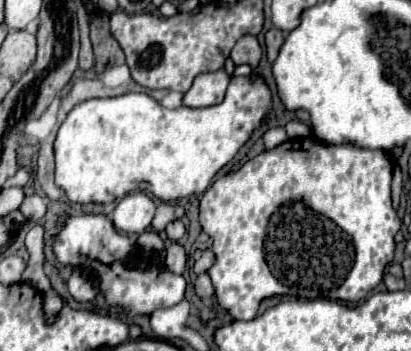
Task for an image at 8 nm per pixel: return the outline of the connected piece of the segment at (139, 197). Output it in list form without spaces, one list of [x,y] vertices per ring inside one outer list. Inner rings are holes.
[[[144,192],[128,194],[112,212],[116,228],[124,234],[142,234],[150,228],[156,204]]]

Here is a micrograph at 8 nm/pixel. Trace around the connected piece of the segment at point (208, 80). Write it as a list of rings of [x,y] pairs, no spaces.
[[[224,70],[196,76],[192,88],[184,94],[184,106],[206,108],[220,104],[224,100],[226,86],[228,86],[228,74]]]

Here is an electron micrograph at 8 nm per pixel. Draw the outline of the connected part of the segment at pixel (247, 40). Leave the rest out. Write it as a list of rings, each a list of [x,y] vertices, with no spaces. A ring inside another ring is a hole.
[[[244,36],[234,46],[230,58],[232,58],[234,66],[248,64],[248,66],[252,66],[252,70],[256,70],[258,64],[260,64],[260,58],[262,58],[262,48],[260,48],[260,44],[258,44],[258,40],[254,36]]]

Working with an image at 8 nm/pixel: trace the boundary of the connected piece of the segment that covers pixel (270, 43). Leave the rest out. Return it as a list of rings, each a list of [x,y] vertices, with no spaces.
[[[272,28],[270,32],[266,32],[266,56],[268,56],[270,62],[276,60],[278,52],[280,52],[280,48],[284,44],[284,38],[286,38],[284,32],[278,30],[278,28]]]

